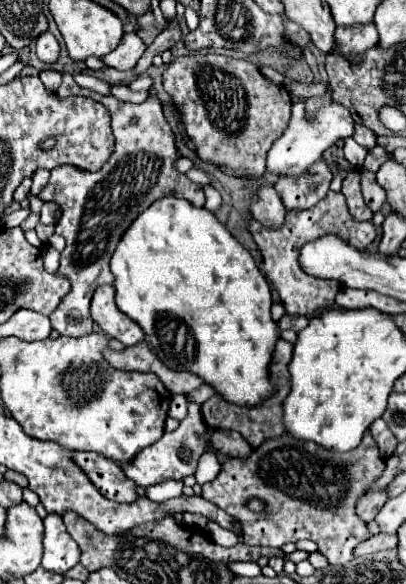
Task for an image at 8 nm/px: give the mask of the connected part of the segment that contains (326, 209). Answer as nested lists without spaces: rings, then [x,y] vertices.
[[[328,192],[322,202],[318,202],[316,206],[312,206],[308,210],[286,210],[284,224],[274,230],[270,230],[262,222],[254,220],[250,216],[250,212],[246,212],[246,220],[248,220],[248,230],[264,258],[264,274],[270,280],[270,284],[276,288],[276,292],[280,294],[286,314],[314,314],[316,310],[320,310],[320,306],[330,308],[330,306],[334,306],[334,296],[342,288],[334,280],[318,280],[318,278],[310,278],[308,274],[302,272],[302,268],[298,266],[298,250],[304,246],[306,240],[320,238],[322,234],[338,234],[340,238],[354,244],[358,250],[364,250],[376,238],[376,228],[374,228],[372,220],[370,222],[354,220],[350,216],[346,200],[340,192]]]

